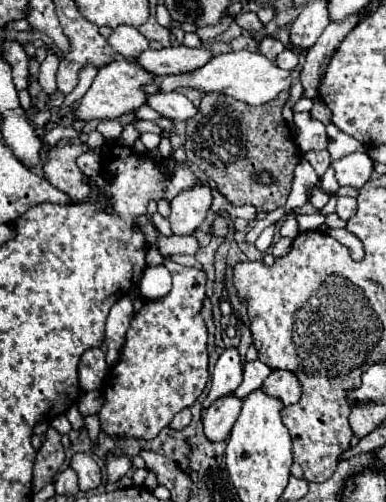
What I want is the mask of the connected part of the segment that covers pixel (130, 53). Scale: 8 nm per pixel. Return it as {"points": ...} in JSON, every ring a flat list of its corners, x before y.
{"points":[[128,25,116,27,114,33,108,37,108,43,116,53,120,53,126,59,136,59,142,51,148,49,146,37,138,29]]}

